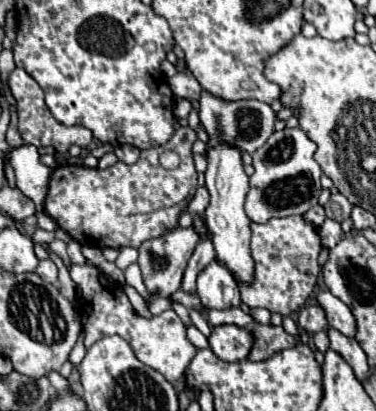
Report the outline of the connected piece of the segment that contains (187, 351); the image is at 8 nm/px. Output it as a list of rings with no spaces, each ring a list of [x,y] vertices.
[[[91,261],[85,265],[71,265],[69,273],[83,293],[85,307],[81,307],[80,321],[85,333],[85,347],[91,347],[95,341],[103,339],[103,335],[121,335],[133,347],[137,359],[159,371],[169,383],[177,383],[185,377],[185,371],[195,357],[197,347],[187,341],[183,333],[185,325],[173,309],[167,309],[157,317],[143,319],[133,311],[123,287],[109,281]]]

